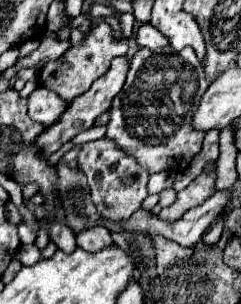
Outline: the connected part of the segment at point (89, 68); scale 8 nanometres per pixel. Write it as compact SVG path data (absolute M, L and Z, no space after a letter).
M98 22L94 24L86 34L82 44L72 46L70 50L66 50L64 56L60 56L56 62L46 62L44 68L38 72L38 80L40 84L44 84L46 88L54 90L66 104L70 104L76 96L84 94L94 80L98 80L100 76L106 74L106 70L110 68L112 58L116 56L124 56L128 52L128 42L126 38L116 42L112 36L112 28L106 22Z

